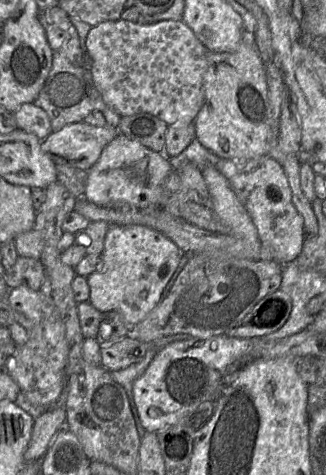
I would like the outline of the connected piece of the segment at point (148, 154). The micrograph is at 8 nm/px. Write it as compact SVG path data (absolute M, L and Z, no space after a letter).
M118 133L87 171L84 198L97 205L159 207L162 205L164 179L172 170L170 160L164 153L152 151L140 142Z

